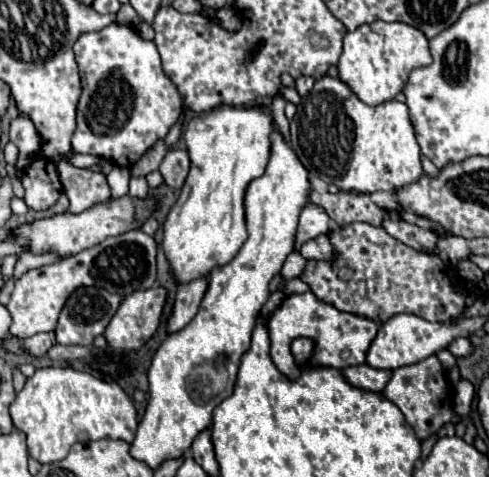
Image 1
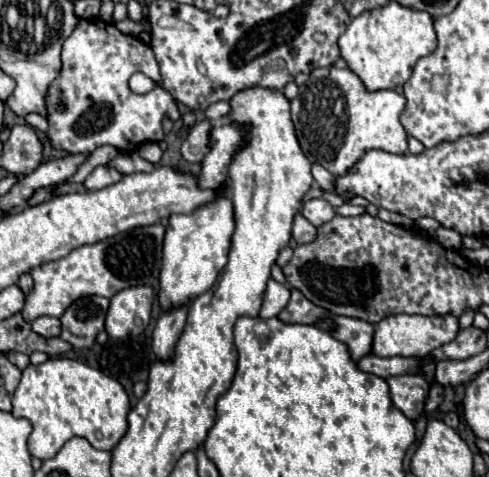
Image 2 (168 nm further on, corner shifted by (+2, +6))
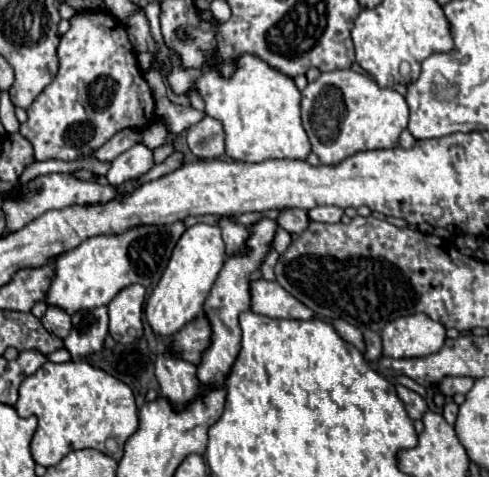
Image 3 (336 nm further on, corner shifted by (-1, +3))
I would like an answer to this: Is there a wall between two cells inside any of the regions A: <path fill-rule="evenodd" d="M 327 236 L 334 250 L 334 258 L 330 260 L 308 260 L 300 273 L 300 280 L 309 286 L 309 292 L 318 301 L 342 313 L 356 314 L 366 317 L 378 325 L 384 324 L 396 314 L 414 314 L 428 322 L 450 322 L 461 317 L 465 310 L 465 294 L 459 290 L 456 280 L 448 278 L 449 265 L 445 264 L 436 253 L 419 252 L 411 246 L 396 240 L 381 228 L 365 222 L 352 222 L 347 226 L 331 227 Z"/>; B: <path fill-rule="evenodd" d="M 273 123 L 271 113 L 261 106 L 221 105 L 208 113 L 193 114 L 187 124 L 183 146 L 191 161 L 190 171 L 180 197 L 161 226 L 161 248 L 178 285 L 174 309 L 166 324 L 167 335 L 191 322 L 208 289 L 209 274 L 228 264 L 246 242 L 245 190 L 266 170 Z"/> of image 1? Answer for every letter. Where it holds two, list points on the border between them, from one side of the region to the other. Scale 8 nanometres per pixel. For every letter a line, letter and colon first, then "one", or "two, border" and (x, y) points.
A: one
B: two, border (207, 276), (205, 274), (192, 281), (178, 285)

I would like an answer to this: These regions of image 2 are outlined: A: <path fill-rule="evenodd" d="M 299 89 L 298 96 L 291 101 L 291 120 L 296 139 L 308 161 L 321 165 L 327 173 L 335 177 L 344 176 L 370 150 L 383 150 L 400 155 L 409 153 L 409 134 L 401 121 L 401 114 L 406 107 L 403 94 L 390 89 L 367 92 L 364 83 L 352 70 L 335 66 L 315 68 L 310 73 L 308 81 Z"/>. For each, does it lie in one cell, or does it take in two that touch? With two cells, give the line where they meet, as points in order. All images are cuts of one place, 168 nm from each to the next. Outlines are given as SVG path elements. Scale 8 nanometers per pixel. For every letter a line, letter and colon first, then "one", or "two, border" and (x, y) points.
A: one

